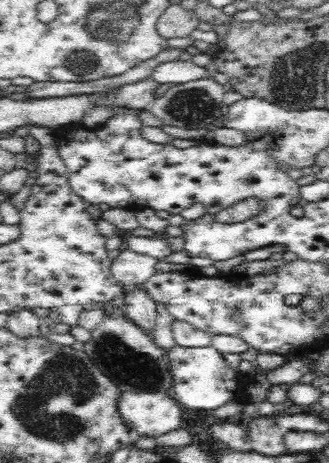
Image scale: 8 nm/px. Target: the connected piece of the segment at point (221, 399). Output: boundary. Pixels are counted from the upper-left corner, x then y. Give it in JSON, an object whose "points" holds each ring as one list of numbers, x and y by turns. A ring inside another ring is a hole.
{"points":[[214,346,183,348,176,347,166,351,166,360,170,361,170,372,173,379,173,392,176,393,178,403,192,410,216,410,227,402,234,400,236,389,241,382,247,383,243,377,237,376,226,364,223,354]]}

